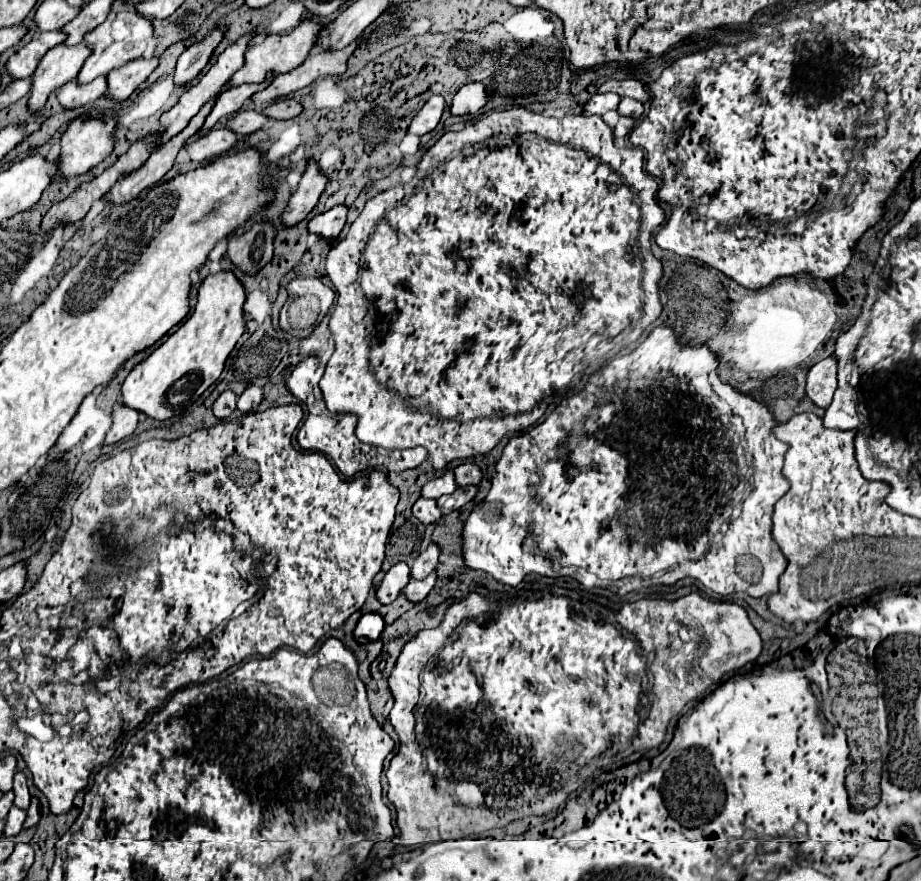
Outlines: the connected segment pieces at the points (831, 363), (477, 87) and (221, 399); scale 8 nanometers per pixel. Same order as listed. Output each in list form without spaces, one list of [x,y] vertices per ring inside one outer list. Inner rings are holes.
[[[836,356],[824,358],[814,364],[806,374],[806,394],[816,404],[826,408],[832,402],[832,394],[836,390]]]
[[[474,82],[474,84],[466,84],[462,86],[454,98],[452,98],[452,106],[450,112],[454,116],[462,116],[462,114],[474,114],[476,110],[480,110],[486,104],[486,92],[484,86]]]
[[[224,390],[224,392],[216,398],[216,402],[214,402],[214,416],[220,418],[220,420],[224,420],[224,418],[228,418],[234,410],[236,410],[236,396],[234,396],[232,390]]]

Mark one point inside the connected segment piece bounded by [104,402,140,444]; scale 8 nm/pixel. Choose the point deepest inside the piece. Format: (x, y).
(125, 419)

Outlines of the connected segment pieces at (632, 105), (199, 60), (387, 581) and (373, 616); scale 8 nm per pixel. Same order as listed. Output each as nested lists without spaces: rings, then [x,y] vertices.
[[[622,98],[620,106],[618,106],[618,112],[622,116],[630,116],[630,118],[638,120],[644,114],[644,104],[638,102],[638,100],[634,100],[634,98]]]
[[[216,28],[216,30],[212,30],[202,42],[190,46],[190,48],[178,58],[176,72],[174,72],[174,86],[176,86],[176,88],[186,86],[188,82],[192,82],[192,80],[202,72],[202,68],[208,64],[208,58],[210,58],[210,54],[212,54],[212,50],[220,44],[222,36],[224,36],[224,28]]]
[[[406,562],[394,564],[394,566],[386,572],[386,576],[384,576],[384,580],[382,580],[382,584],[380,584],[378,592],[376,592],[378,600],[380,600],[382,604],[394,602],[394,600],[398,598],[398,594],[406,588],[408,582],[410,582],[410,566],[408,566]]]
[[[368,612],[358,620],[358,626],[354,630],[354,638],[360,644],[366,644],[366,642],[378,640],[382,630],[384,630],[384,618],[378,612]]]

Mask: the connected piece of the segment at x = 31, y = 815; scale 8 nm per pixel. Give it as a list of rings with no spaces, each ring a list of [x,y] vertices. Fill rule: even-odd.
[[[32,798],[30,808],[28,808],[28,818],[26,818],[26,822],[24,822],[24,828],[36,826],[38,820],[40,820],[40,800],[38,800],[38,798]]]

